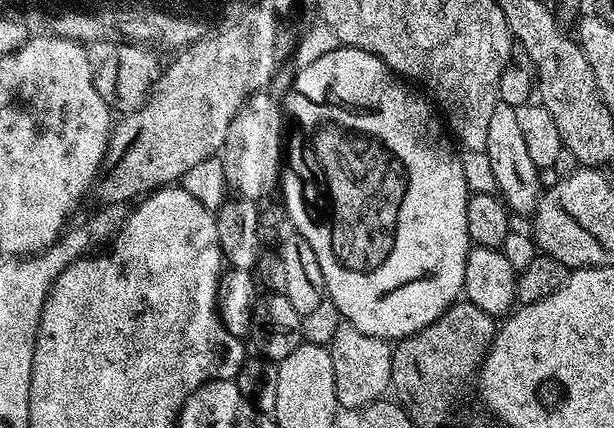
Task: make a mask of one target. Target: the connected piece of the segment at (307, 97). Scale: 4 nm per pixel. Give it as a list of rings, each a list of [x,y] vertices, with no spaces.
[[[338,45],[337,49],[327,52],[327,56],[319,56],[319,60],[304,63],[298,70],[301,71],[294,76],[289,95],[283,99],[283,114],[289,125],[283,142],[283,165],[280,167],[279,181],[279,193],[285,197],[284,208],[293,221],[296,233],[302,234],[315,251],[319,268],[323,268],[328,301],[339,308],[342,319],[359,328],[359,332],[367,332],[367,336],[379,336],[386,340],[410,338],[443,316],[446,308],[462,297],[465,288],[465,265],[471,249],[467,232],[467,204],[471,191],[464,179],[461,154],[455,149],[447,133],[446,123],[434,103],[408,81],[394,74],[393,69],[379,56],[354,46]]]

